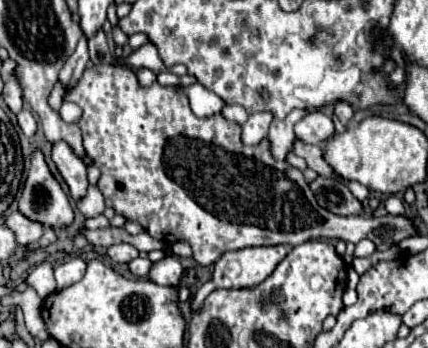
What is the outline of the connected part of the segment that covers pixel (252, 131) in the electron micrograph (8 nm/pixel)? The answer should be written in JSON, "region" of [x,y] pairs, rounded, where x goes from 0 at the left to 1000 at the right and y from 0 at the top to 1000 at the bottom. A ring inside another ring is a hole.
{"region":[[[598,322],[589,328],[575,356],[565,362],[565,408],[575,420],[598,420],[626,391],[626,362],[636,351],[631,322]]]}

